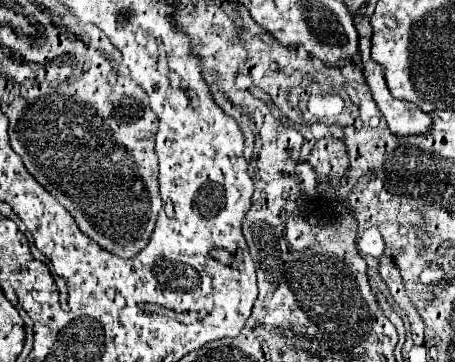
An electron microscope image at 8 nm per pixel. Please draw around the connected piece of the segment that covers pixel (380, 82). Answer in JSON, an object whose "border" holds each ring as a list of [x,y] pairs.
{"border":[[[356,16],[354,18],[354,24],[356,24],[356,30],[358,30],[358,36],[360,36],[360,58],[362,58],[362,64],[364,64],[364,74],[366,74],[366,82],[368,82],[368,88],[374,96],[374,102],[378,104],[380,112],[384,114],[386,122],[388,122],[388,128],[392,134],[396,136],[424,136],[426,132],[430,132],[432,128],[432,118],[430,114],[422,112],[416,104],[408,102],[408,100],[396,100],[390,96],[390,90],[386,88],[386,80],[384,80],[384,72],[382,72],[382,66],[378,66],[376,60],[372,60],[370,56],[370,22],[364,18],[364,16]]]}

